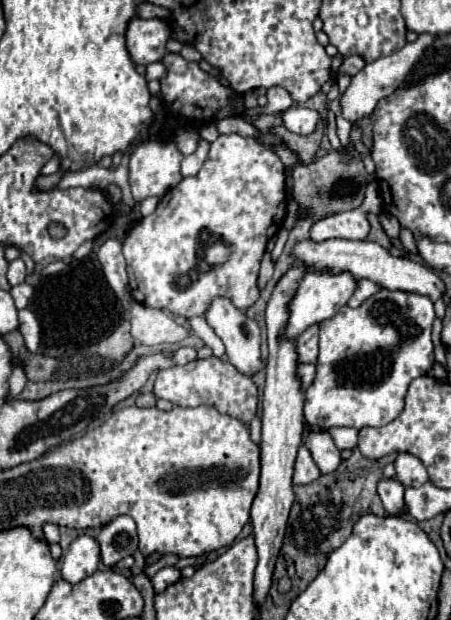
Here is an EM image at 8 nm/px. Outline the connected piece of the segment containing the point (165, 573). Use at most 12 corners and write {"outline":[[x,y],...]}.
{"outline":[[165,566],[153,576],[155,592],[181,578],[181,570]]}

